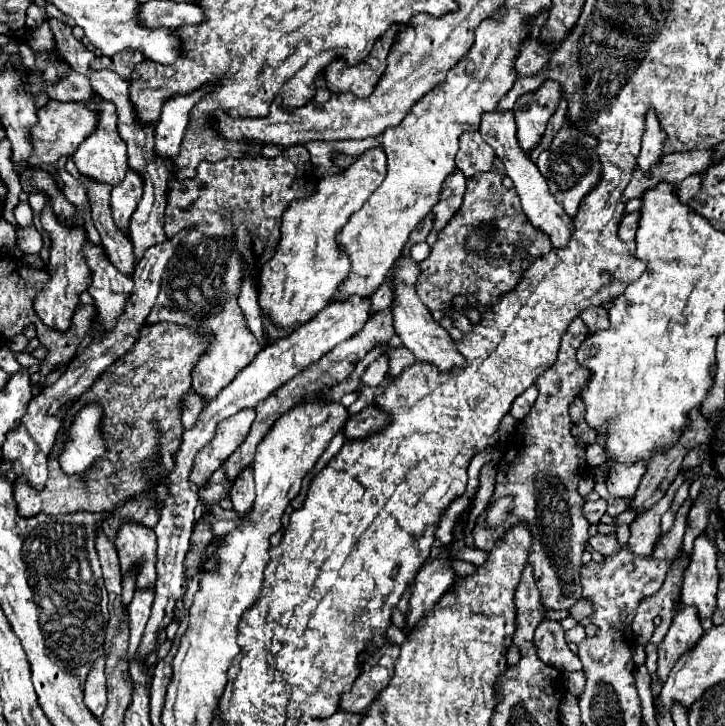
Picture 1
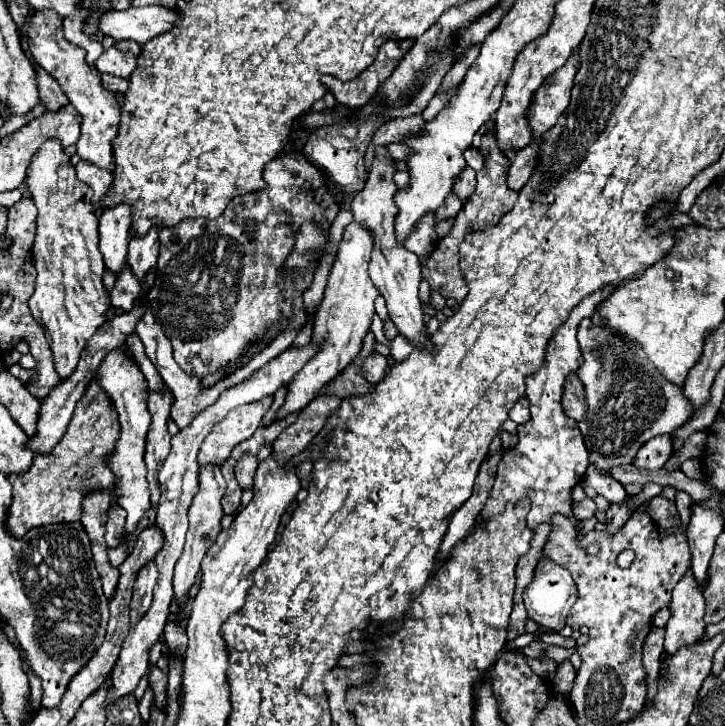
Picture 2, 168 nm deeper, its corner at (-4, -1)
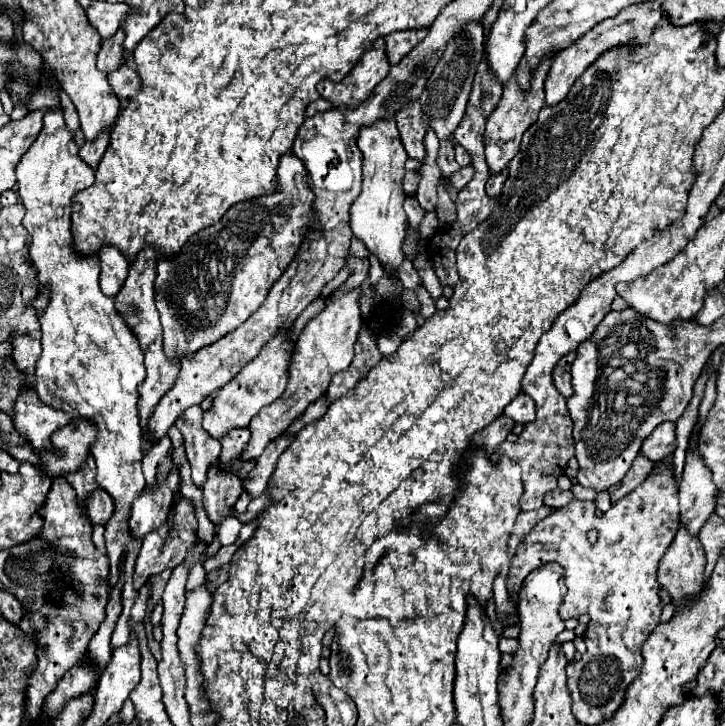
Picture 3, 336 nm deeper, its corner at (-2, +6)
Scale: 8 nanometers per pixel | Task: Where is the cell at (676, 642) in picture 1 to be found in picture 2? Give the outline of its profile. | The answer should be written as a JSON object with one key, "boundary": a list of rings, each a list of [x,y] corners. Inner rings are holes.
{"boundary":[[[689,569],[671,591],[671,617],[665,625],[665,651],[675,653],[683,645],[695,643],[705,633],[705,601]]]}

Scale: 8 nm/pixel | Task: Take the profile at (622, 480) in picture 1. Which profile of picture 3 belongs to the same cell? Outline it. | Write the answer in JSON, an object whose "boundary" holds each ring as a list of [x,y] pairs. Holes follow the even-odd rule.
{"boundary":[[[665,422],[655,428],[655,432],[645,440],[641,446],[641,454],[647,456],[651,462],[659,462],[665,456],[675,452],[675,424]]]}

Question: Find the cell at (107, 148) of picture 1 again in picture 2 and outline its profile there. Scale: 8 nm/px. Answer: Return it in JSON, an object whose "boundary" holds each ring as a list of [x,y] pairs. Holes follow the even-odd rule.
{"boundary":[[[33,9],[27,39],[29,39],[29,51],[33,59],[61,85],[63,93],[69,97],[69,103],[83,117],[81,137],[77,141],[77,155],[87,163],[95,163],[99,167],[107,167],[109,171],[113,171],[113,145],[111,143],[117,137],[119,113],[121,113],[121,105],[117,103],[115,95],[103,89],[99,71],[85,61],[85,51],[65,39],[63,17],[55,15],[55,11]]]}

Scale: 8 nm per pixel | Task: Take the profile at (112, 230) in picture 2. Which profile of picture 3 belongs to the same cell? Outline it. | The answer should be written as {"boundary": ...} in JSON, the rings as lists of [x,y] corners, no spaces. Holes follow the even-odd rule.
{"boundary":[[[101,248],[99,260],[101,260],[101,276],[99,276],[101,290],[107,296],[115,296],[127,278],[129,260],[125,260],[125,256],[117,252],[117,248]]]}

